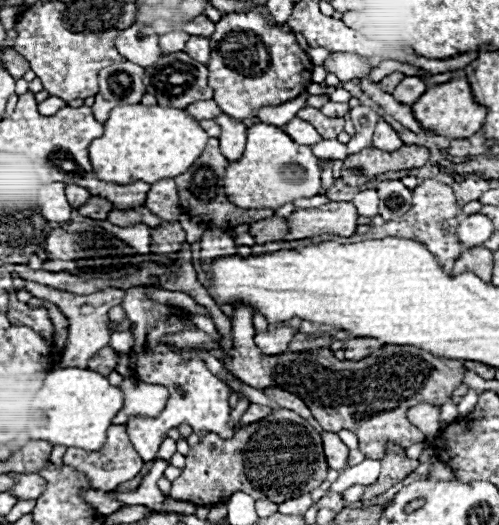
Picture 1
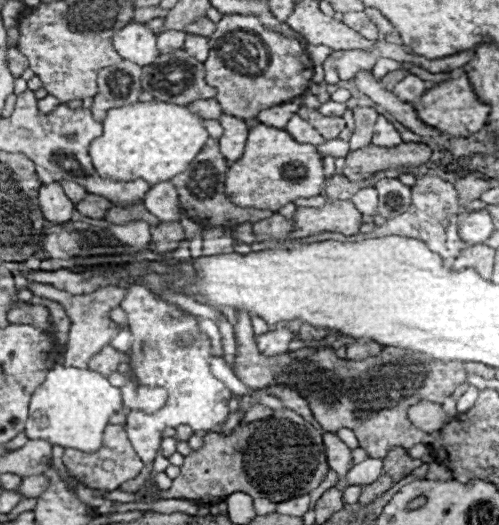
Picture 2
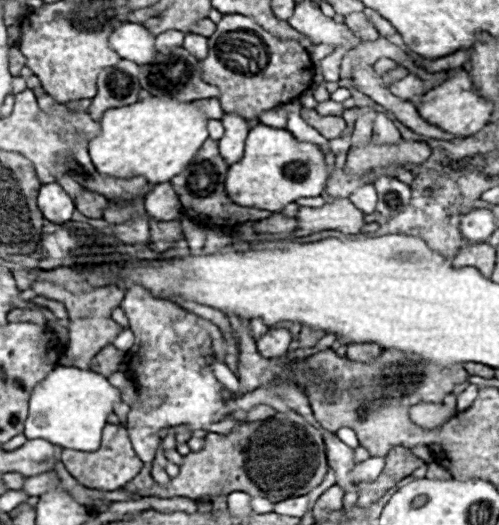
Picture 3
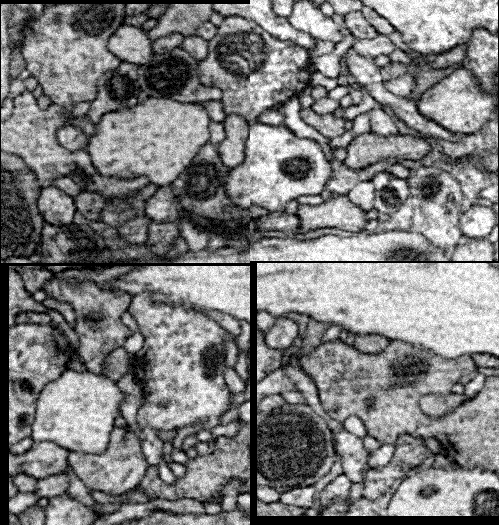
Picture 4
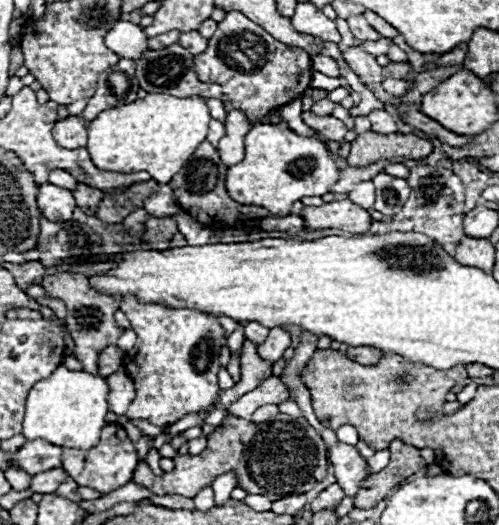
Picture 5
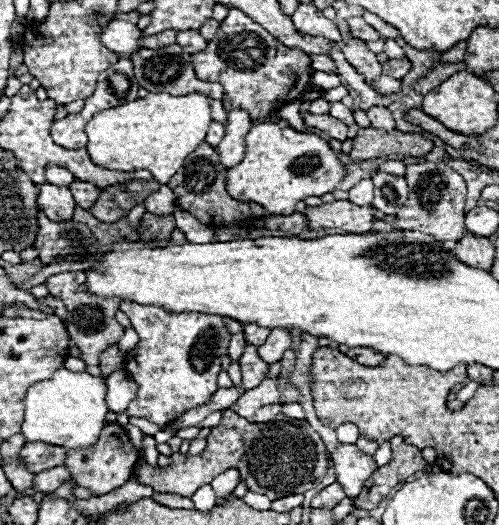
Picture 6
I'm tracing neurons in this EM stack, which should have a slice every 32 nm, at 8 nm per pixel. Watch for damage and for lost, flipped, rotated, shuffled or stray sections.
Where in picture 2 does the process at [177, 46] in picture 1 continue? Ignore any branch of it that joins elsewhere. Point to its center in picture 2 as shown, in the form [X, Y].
[171, 40]

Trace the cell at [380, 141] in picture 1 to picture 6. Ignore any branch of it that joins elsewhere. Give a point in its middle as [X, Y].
[381, 117]

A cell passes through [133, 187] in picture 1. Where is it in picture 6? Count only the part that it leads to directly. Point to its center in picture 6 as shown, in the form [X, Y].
[26, 131]

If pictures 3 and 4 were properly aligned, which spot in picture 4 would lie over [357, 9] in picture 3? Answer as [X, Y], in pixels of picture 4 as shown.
[355, 7]

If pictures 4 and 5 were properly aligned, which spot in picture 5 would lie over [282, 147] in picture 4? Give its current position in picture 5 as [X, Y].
[284, 149]

